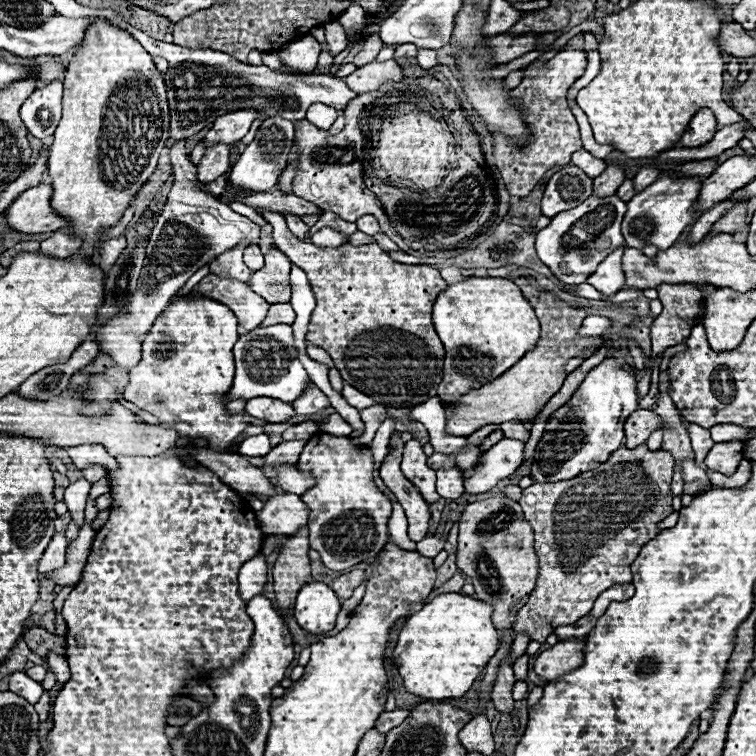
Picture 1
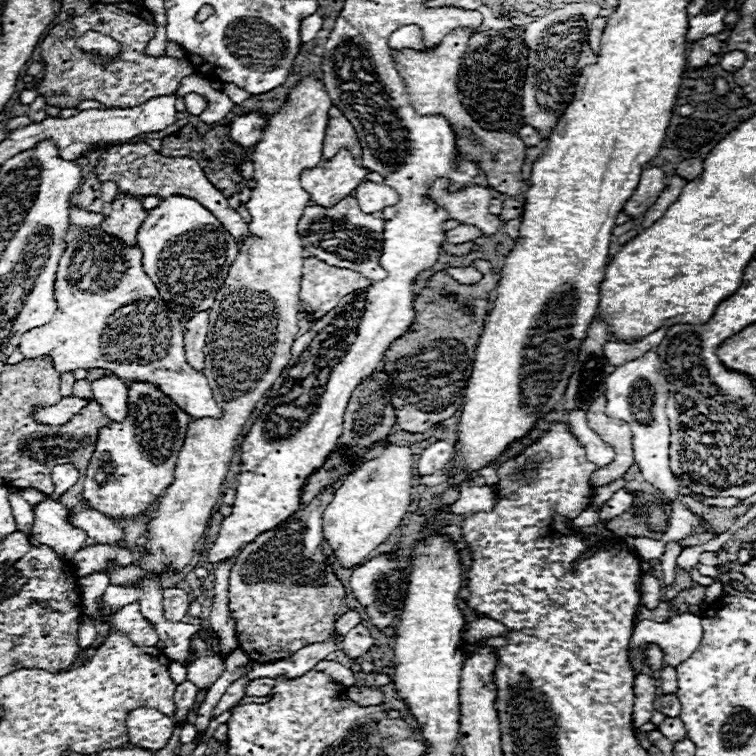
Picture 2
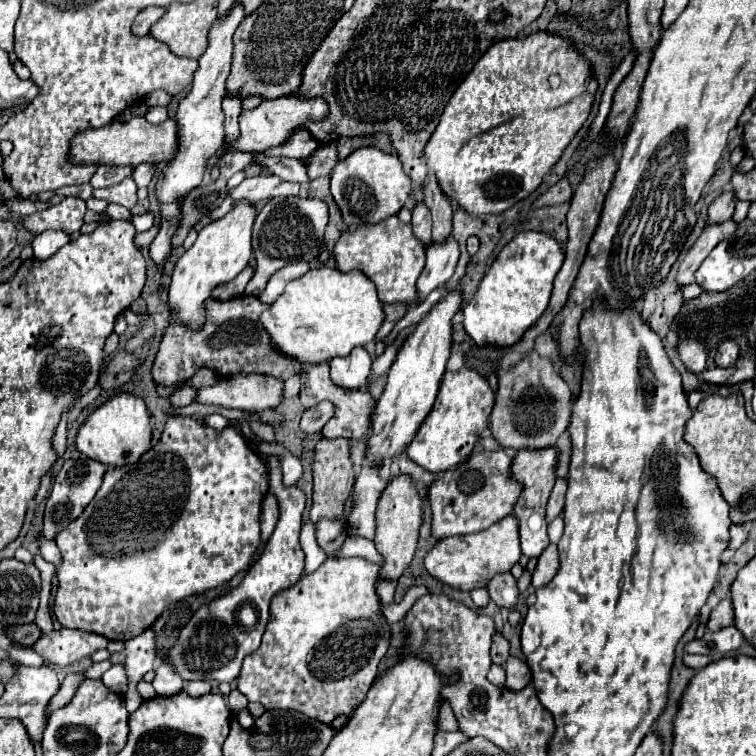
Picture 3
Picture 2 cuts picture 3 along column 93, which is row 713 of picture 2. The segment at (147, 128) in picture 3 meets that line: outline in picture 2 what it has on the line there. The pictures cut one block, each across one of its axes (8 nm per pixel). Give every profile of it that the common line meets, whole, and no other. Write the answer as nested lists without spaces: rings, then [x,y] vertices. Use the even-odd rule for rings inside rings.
[[[136,708],[126,718],[126,732],[130,736],[130,744],[146,748],[150,752],[162,750],[168,744],[174,728],[176,722],[172,718],[152,708]]]

